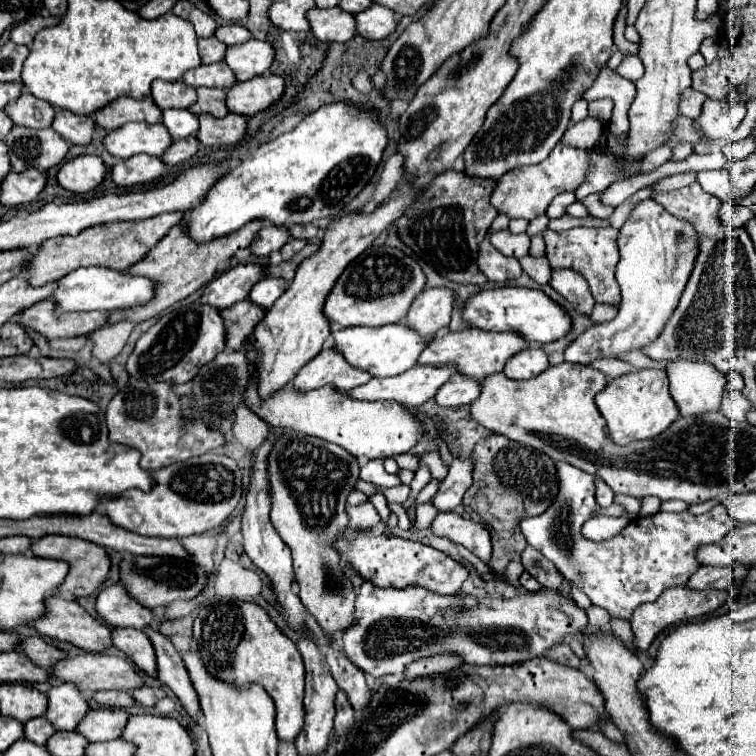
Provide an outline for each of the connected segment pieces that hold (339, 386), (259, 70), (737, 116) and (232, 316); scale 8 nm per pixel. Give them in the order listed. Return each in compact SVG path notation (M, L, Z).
M323 349L313 361L309 361L309 365L305 365L305 369L301 369L291 387L305 393L331 385L333 389L345 393L345 389L353 389L369 379L371 377L363 369L353 369L339 353L333 353L333 349Z
M249 39L241 45L231 45L225 53L225 63L235 71L239 81L249 81L269 71L275 61L275 49L267 41Z
M707 99L703 103L701 115L695 119L695 127L699 129L705 143L713 143L719 139L731 139L745 117L743 103L729 103L729 101L713 101Z
M239 301L237 305L231 305L227 309L221 311L227 335L225 335L225 345L229 349L243 349L245 347L245 337L249 337L249 333L253 331L253 325L257 325L257 321L261 321L263 317L263 309L253 305L251 301Z

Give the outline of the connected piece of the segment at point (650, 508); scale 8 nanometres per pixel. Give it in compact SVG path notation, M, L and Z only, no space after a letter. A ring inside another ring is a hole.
M645 497L643 501L641 501L641 511L639 511L639 515L651 515L651 513L657 513L659 511L659 507L661 507L661 501L657 499L657 497Z

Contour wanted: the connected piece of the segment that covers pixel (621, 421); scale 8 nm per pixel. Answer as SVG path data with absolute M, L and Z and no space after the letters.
M635 369L627 375L607 379L605 389L595 395L595 403L607 421L611 439L619 445L657 437L657 433L663 433L679 417L679 409L669 395L669 381L663 369Z

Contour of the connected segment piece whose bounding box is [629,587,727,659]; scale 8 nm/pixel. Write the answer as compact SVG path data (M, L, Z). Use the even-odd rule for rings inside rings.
M685 587L667 589L657 601L643 603L633 611L633 615L629 619L631 631L633 631L633 647L639 649L641 659L643 659L645 651L649 649L649 645L653 643L657 633L661 633L669 625L675 625L675 623L681 623L681 621L687 621L687 619L693 619L693 617L699 617L699 615L707 615L707 613L715 611L719 605L723 605L725 601L727 601L725 591L715 591L715 589L713 591L691 591L691 589L685 589Z

